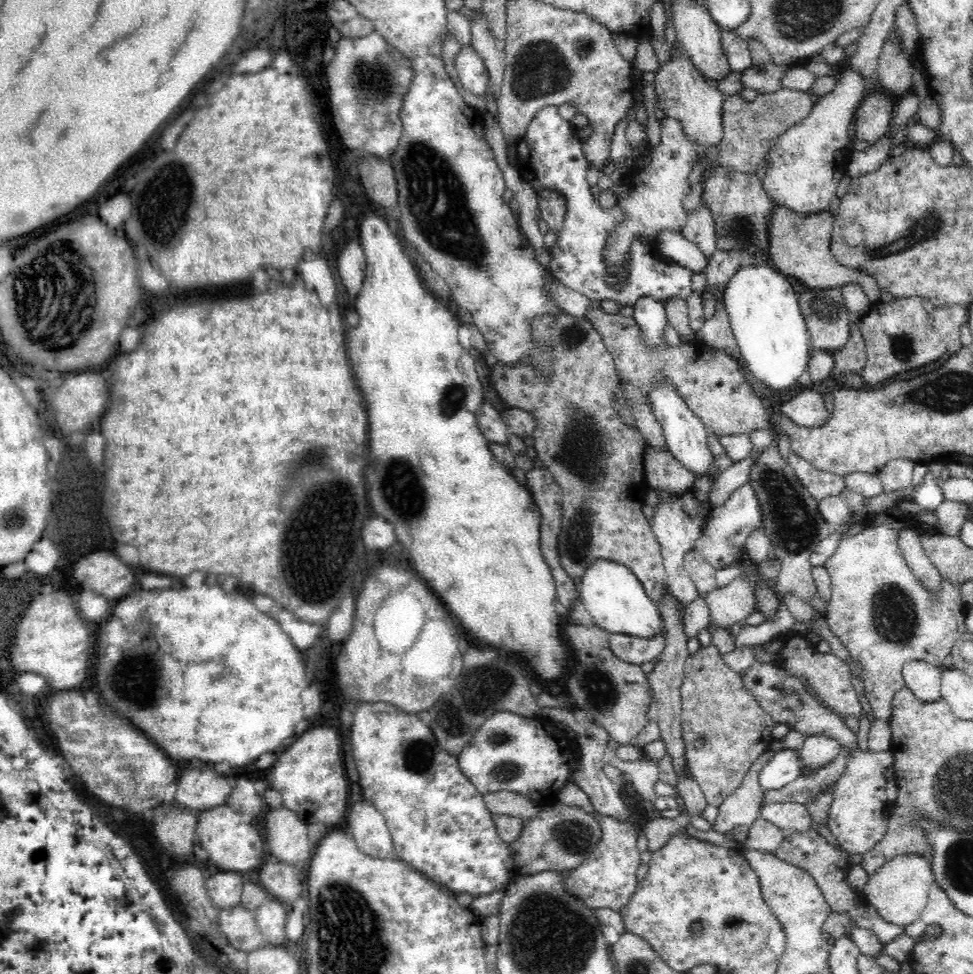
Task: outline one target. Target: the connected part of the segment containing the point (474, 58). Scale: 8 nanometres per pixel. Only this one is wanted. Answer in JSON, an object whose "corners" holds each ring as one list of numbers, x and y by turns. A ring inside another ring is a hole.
{"corners":[[462,46,460,54,456,56,456,72,460,76,464,90,476,96,486,96,490,80,488,80,486,64,474,46]]}

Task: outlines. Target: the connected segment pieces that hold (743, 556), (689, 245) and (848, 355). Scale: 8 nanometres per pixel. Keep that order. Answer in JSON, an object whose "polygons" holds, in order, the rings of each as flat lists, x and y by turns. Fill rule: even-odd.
{"polygons":[[[746,544,740,548,740,554,738,554,738,560,734,560,734,566,742,568,740,576,748,576,754,580,754,584,756,584,756,588,754,588,754,610,764,612,768,616,766,622,772,622,776,618,776,612,782,606,782,600,776,592,778,578,776,580,764,580,764,576,760,574,760,564,754,564,748,558]],[[662,230,658,238,652,240,654,248,664,254,664,258,672,258,678,264,690,268,696,272,706,272,710,258,704,256,704,252,690,240,686,240,678,230]],[[852,320,852,324,850,324,850,338,848,338,846,346,842,346,842,350,838,350,836,354,830,354,830,356,836,362,836,368,830,376,832,380,846,386,846,382,844,382,846,374,862,376,862,368,866,366,866,342,858,328,858,320]]]}

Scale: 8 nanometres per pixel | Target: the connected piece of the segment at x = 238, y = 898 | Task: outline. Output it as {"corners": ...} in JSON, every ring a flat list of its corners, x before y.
{"corners":[[220,872,204,882,212,904,218,910,228,910,242,904,244,878,238,872]]}

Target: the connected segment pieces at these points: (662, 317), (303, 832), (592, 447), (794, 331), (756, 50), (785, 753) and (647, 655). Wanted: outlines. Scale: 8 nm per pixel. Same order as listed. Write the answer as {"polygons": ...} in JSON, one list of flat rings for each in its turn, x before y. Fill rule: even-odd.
{"polygons":[[[640,298,634,306,634,320,640,326,646,346,660,346,664,342,664,330,670,324,664,302,658,298]],[[284,806,270,810,266,818,266,852,272,854,268,856,274,856,278,862,288,866,296,862,308,862,314,856,314,846,308,838,306,826,308,824,302,822,298,814]],[[566,312,558,314,542,314,534,318,532,326,532,342,552,348,552,366,554,378,550,382,542,382,542,374,538,368,522,362,520,366,502,366,492,368,492,384,502,402,508,408,522,408,536,420,534,446,542,468,554,474,556,484,564,492,564,520,562,532,558,538,558,552,562,560,562,568,570,578,582,578,592,562,612,560,638,576,648,598,658,604,668,588,666,568,662,558,662,548,656,532,650,526,650,520,642,514,642,506,646,504,646,470,644,470,644,454,646,454,646,438,638,428,632,428,622,422,618,410,614,410,614,396,620,388,620,374,616,372,614,358,608,354,608,348,602,340,602,334,594,328,590,320,574,318]],[[746,264,730,276,724,288,724,306,740,346,740,354,756,380,766,388,786,392,800,384,802,374,808,370,812,342,804,314,800,312,798,294,784,274,772,264]],[[750,40,748,48,750,48,750,56,752,56,752,66,742,70,742,76,740,76,742,86,756,90,760,96,784,90,780,84,780,78,786,72,790,72,794,66,790,66,790,64,776,66,768,54,770,50,766,50,758,40]],[[780,750,766,766,762,766,758,784,762,790,778,790,794,782,802,772,800,750]],[[668,632,656,634,650,640,628,634,610,634,610,648,620,660,642,666,644,662,658,662,666,646,666,640,668,640]]]}

